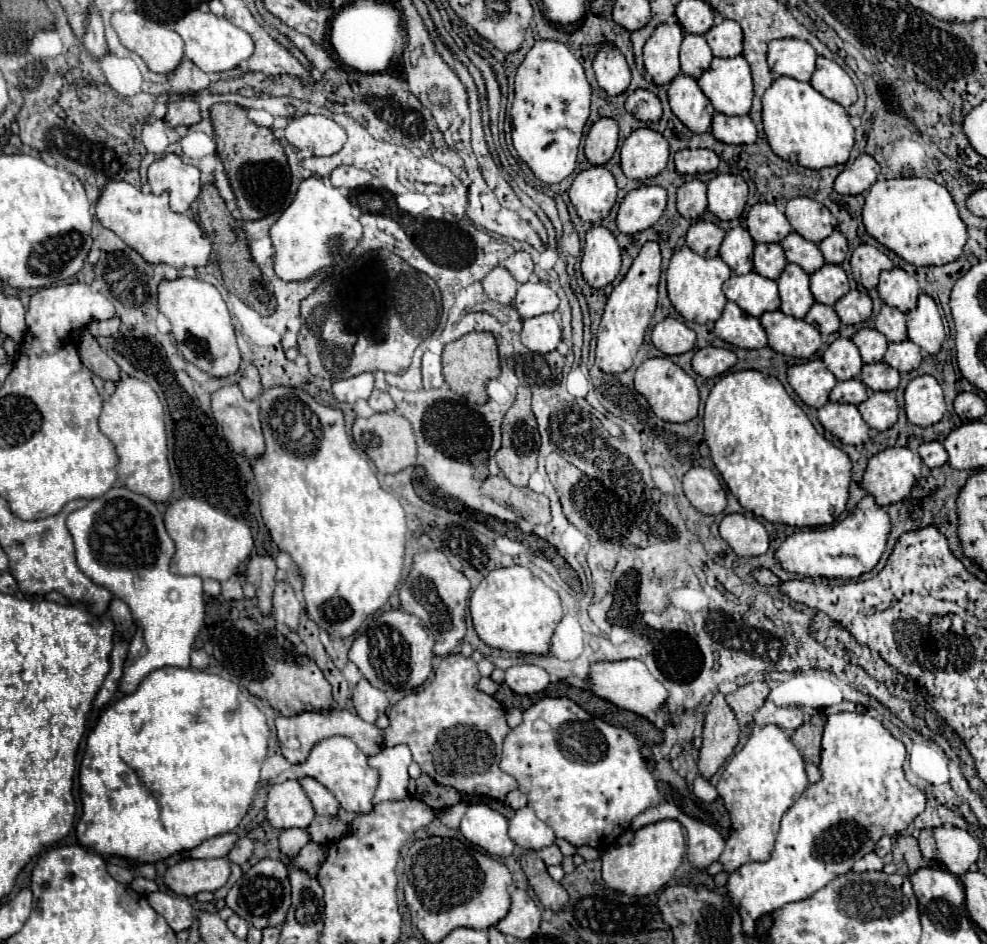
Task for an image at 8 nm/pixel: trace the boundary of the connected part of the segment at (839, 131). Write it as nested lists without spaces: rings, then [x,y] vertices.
[[[777,77],[763,95],[763,127],[775,155],[809,169],[843,165],[853,149],[853,127],[847,111],[823,97],[809,83]]]

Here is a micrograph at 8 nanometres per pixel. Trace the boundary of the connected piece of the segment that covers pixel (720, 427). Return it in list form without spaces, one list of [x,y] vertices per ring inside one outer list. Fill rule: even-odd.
[[[753,369],[723,375],[705,401],[703,425],[705,443],[709,445],[711,459],[719,469],[723,481],[737,497],[737,501],[757,517],[791,527],[821,527],[831,525],[845,511],[851,483],[849,455],[815,431],[809,417],[787,395],[777,377],[763,375]],[[729,445],[735,451],[725,457],[723,451]]]

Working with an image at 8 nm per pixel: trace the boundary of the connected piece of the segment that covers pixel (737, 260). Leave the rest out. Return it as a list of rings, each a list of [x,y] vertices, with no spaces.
[[[731,229],[719,249],[719,257],[731,267],[735,275],[745,275],[753,271],[753,239],[747,229]]]

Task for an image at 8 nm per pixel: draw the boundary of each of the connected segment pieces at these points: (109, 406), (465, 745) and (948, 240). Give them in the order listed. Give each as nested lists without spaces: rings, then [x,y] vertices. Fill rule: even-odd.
[[[123,375],[117,391],[103,403],[99,429],[109,437],[117,451],[117,475],[127,489],[141,493],[155,503],[167,505],[173,493],[173,479],[167,463],[167,437],[163,423],[163,405],[149,383]]]
[[[459,653],[443,657],[441,665],[435,669],[435,679],[427,687],[405,695],[399,703],[393,705],[389,713],[389,727],[385,729],[385,745],[407,745],[411,749],[413,761],[439,785],[449,785],[461,793],[485,795],[503,801],[509,791],[517,789],[517,781],[499,769],[501,745],[511,729],[507,725],[503,705],[495,697],[477,691],[475,685],[479,679],[481,675],[477,671],[477,663],[471,657],[467,659]]]
[[[879,179],[865,197],[863,225],[873,239],[911,265],[945,265],[955,261],[967,243],[967,229],[953,197],[933,179]]]

